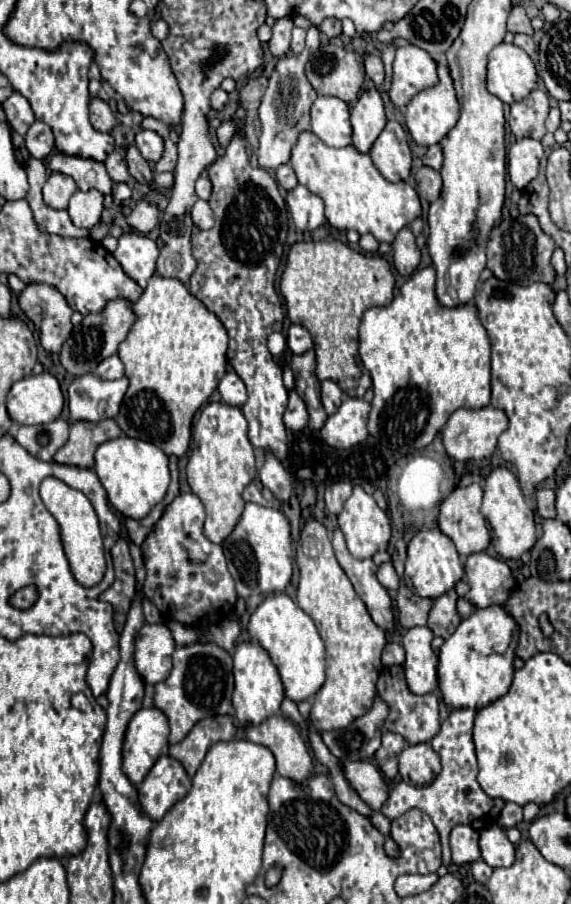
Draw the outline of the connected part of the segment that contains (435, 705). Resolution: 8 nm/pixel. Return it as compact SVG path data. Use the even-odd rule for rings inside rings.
M403 667L383 669L383 673L379 675L379 681L377 681L377 693L389 705L389 717L385 721L385 729L399 733L401 737L405 737L407 743L427 743L429 739L433 739L433 735L437 735L437 731L439 731L439 697L435 693L427 693L427 695L411 693L407 687L407 681L405 681Z

